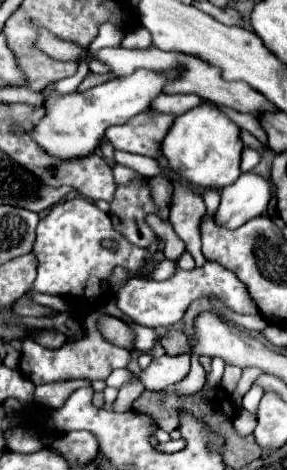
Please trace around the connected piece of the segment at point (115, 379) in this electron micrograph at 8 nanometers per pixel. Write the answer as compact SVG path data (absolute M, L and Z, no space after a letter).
M114 370L108 378L106 378L106 384L112 386L112 388L120 388L124 382L128 382L130 378L130 372L128 370Z

